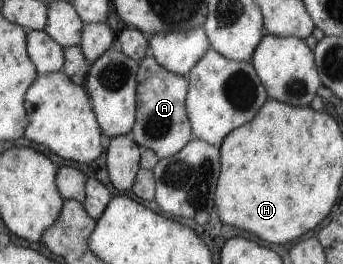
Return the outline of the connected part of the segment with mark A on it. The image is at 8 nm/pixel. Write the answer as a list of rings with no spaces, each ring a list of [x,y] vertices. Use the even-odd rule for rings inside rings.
[[[148,55],[141,59],[142,77],[137,77],[137,107],[136,107],[136,123],[133,125],[132,131],[127,133],[129,138],[133,138],[135,142],[142,148],[154,150],[159,159],[173,156],[181,151],[186,144],[192,140],[193,132],[191,121],[187,113],[185,101],[189,91],[189,81],[186,76],[178,75],[167,70],[157,58]]]

